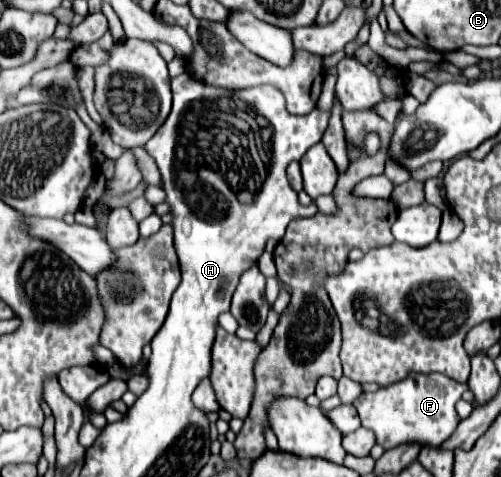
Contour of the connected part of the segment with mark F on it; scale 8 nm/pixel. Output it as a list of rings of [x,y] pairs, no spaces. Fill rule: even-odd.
[[[412,374],[392,386],[380,388],[378,392],[362,394],[354,402],[354,408],[362,420],[362,426],[370,428],[376,434],[378,444],[386,450],[408,442],[440,446],[460,424],[460,416],[454,406],[466,390],[466,384],[460,384],[444,374]]]

